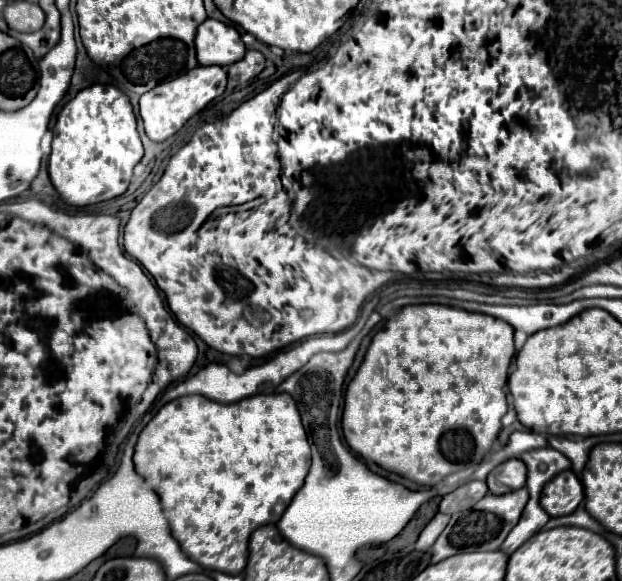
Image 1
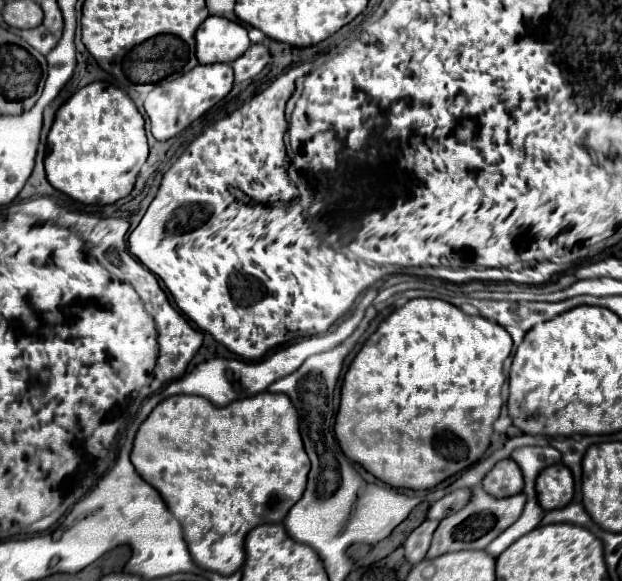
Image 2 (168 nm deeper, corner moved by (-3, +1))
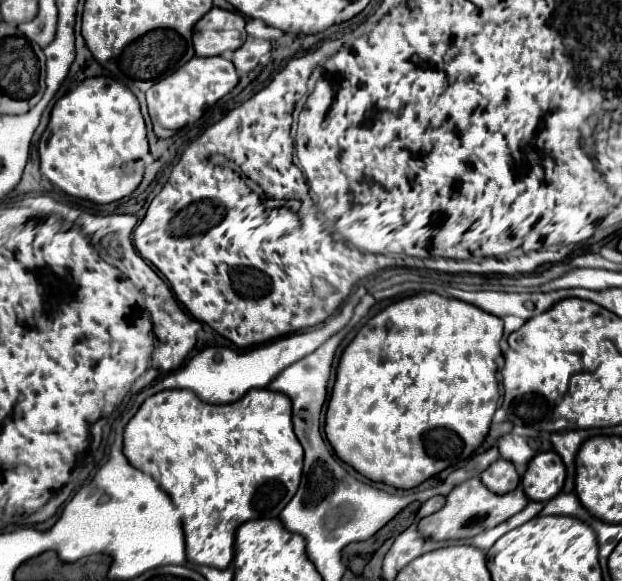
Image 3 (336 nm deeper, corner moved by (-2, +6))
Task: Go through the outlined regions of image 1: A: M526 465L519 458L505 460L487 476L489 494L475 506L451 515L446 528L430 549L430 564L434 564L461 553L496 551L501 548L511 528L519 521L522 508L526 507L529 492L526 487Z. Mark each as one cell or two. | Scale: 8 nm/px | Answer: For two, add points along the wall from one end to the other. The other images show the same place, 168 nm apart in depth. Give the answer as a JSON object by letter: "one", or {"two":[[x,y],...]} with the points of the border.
{"A":{"two":[[524,487],[522,486],[506,493],[489,493]]}}

